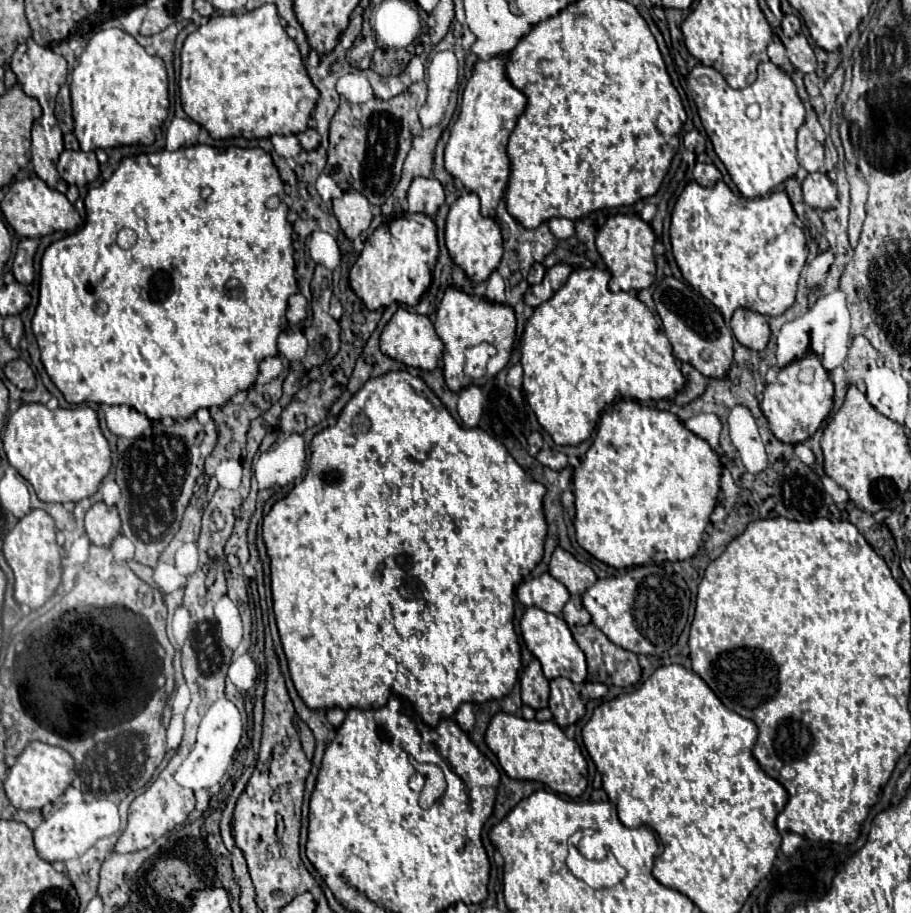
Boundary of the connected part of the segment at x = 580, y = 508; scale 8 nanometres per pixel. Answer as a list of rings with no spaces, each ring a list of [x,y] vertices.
[[[621,400],[601,416],[597,436],[579,468],[573,470],[575,534],[581,548],[613,568],[691,558],[703,542],[705,526],[717,506],[721,462],[705,440],[691,434],[671,412]]]

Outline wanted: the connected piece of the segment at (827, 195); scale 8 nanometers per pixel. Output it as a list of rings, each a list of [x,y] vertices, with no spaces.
[[[823,172],[807,174],[807,178],[803,180],[803,200],[811,208],[833,208],[837,202],[837,188]]]

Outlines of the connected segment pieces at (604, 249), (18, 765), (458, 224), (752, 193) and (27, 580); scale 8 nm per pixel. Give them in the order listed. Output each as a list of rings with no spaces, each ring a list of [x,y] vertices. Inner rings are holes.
[[[615,214],[607,218],[603,228],[597,232],[597,252],[601,254],[607,270],[611,272],[613,286],[617,290],[643,290],[649,288],[655,280],[655,232],[653,228],[641,220],[637,214]]]
[[[31,742],[15,760],[15,764],[9,768],[7,780],[5,780],[5,792],[9,802],[19,810],[41,810],[45,804],[55,802],[65,788],[73,782],[75,770],[73,770],[73,758],[55,746],[43,744],[43,742]]]
[[[467,192],[451,204],[447,224],[445,224],[445,246],[449,250],[453,264],[459,266],[473,284],[479,284],[485,278],[489,278],[489,274],[499,266],[499,260],[503,254],[501,230],[495,218],[481,216],[477,194]]]
[[[763,62],[757,68],[757,80],[751,86],[733,90],[715,68],[697,64],[687,76],[687,88],[697,106],[701,124],[713,142],[715,154],[745,198],[763,196],[797,174],[795,138],[797,128],[805,120],[805,108],[785,70],[773,62]],[[756,106],[759,106],[759,116],[751,120],[745,110]]]
[[[31,510],[25,514],[15,528],[5,536],[3,554],[7,564],[15,574],[15,600],[27,604],[31,610],[41,608],[53,594],[59,584],[59,564],[61,564],[61,546],[57,544],[57,530],[53,518],[45,510]]]

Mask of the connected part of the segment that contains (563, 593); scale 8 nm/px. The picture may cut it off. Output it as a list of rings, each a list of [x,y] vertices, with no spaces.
[[[545,572],[539,578],[523,582],[517,588],[517,598],[525,606],[537,606],[549,614],[561,616],[561,610],[569,600],[569,590]]]

